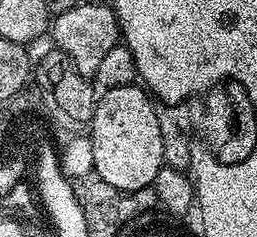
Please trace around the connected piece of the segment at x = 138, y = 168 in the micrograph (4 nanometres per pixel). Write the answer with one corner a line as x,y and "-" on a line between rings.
132,83
118,88
104,89
93,109
91,168
99,178
103,178
103,182
115,186
120,192
141,194
144,188
148,189
152,185
153,179
159,174
159,170
166,167
163,158
163,134
159,126
159,112
158,109
153,109
152,103
154,104
154,101
151,99
150,93
144,87

